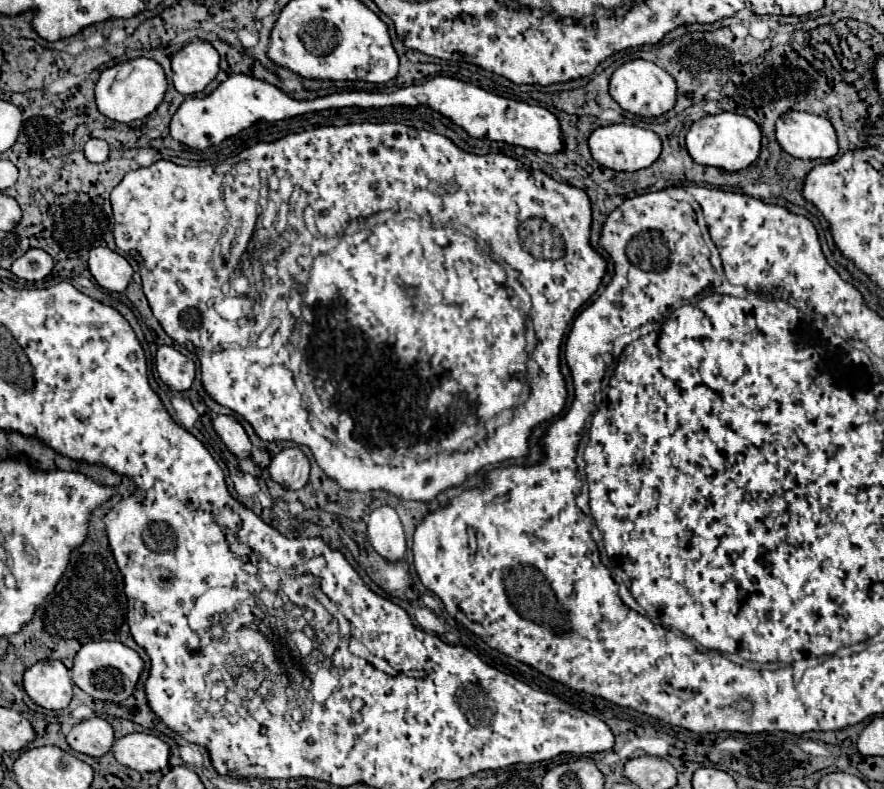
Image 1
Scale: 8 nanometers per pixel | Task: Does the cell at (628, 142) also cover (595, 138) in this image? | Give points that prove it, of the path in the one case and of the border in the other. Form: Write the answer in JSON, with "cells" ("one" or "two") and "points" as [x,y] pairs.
{"cells":"one","points":[[612,136]]}

